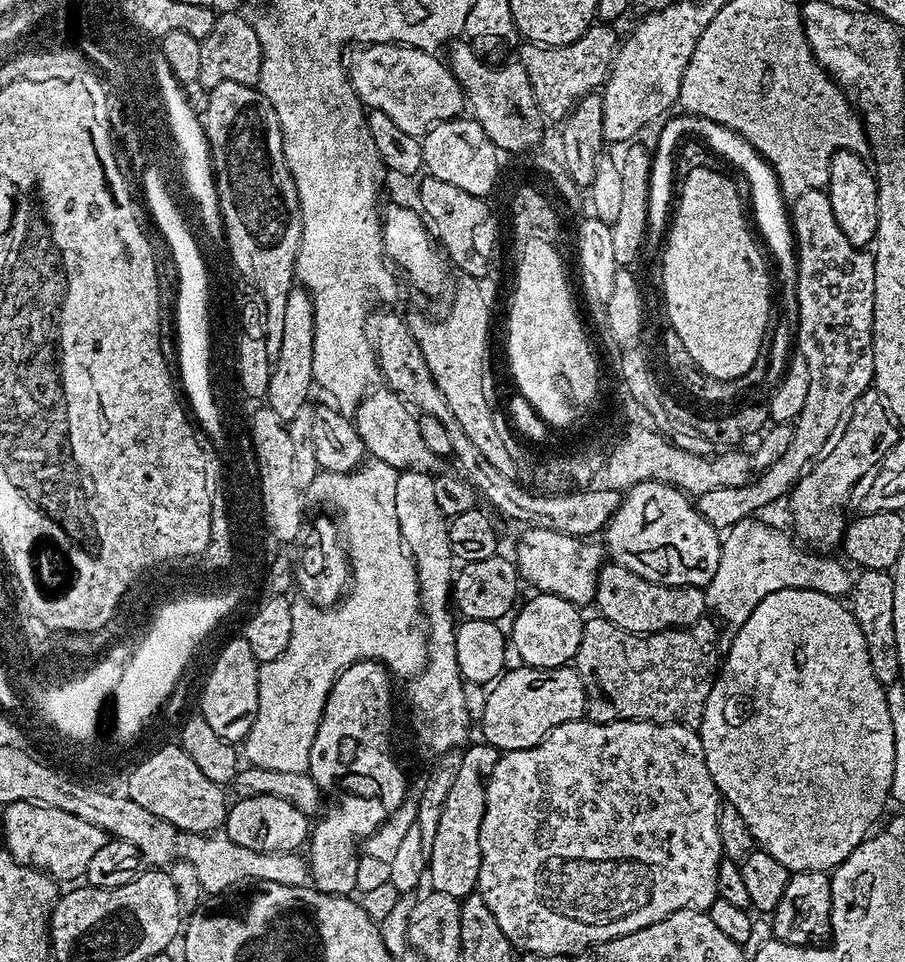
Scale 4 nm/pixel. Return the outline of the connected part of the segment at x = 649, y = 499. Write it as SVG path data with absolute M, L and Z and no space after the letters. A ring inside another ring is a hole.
M671 484L627 489L602 538L607 555L626 570L646 578L646 582L705 589L718 570L721 533L710 526L684 492Z

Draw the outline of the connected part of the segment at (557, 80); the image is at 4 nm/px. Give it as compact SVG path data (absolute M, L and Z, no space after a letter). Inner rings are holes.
M604 22L593 23L588 31L574 42L553 48L531 42L519 45L521 48L518 63L526 70L526 78L530 78L530 86L534 90L541 116L549 121L563 121L581 98L597 91L603 85L618 47L618 36L616 40L616 32L612 28L615 27Z

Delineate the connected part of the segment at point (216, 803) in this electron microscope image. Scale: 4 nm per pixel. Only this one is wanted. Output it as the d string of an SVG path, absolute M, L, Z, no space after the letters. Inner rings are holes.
M179 746L158 749L153 756L146 757L136 769L131 769L128 776L130 778L129 798L183 833L212 834L219 829L216 827L223 822L224 816L226 820L225 789L221 785L210 782L210 778L206 778L206 774L202 774L202 770L198 770L198 766L190 762L188 755Z

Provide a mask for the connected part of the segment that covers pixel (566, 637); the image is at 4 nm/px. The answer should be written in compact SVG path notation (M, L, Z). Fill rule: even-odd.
M541 592L533 595L533 600L528 600L519 605L515 613L516 621L510 628L510 644L516 647L516 652L521 656L523 663L530 668L562 668L569 662L575 661L578 642L582 638L584 620L580 616L581 609L575 604L571 604L566 598L555 596L549 592Z

